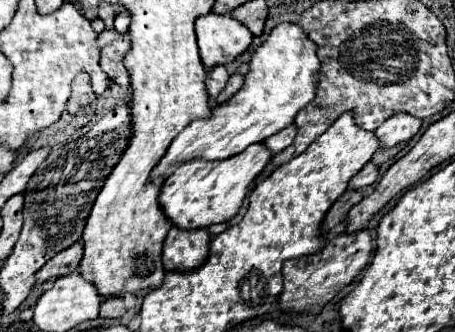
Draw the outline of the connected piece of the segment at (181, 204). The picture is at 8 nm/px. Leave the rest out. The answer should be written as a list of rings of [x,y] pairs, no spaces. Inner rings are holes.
[[[253,144],[237,156],[221,162],[191,160],[181,164],[173,176],[169,176],[159,192],[159,204],[167,220],[181,230],[207,228],[211,224],[221,224],[231,220],[249,190],[249,184],[259,176],[265,164],[271,160],[271,152],[263,144]]]

